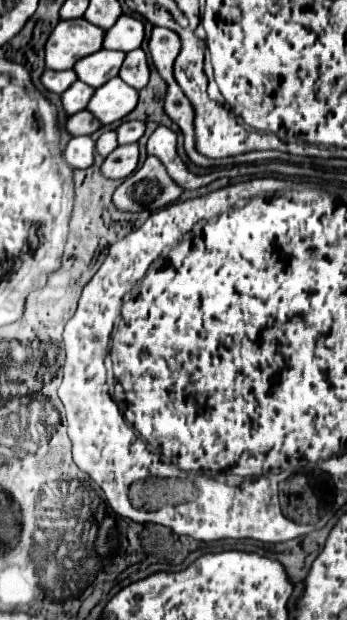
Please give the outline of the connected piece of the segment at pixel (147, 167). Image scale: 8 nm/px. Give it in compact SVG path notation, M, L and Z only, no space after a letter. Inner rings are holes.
M148 156L146 162L116 188L112 204L122 212L156 212L176 202L180 194L182 188L172 182L162 162L156 156Z

